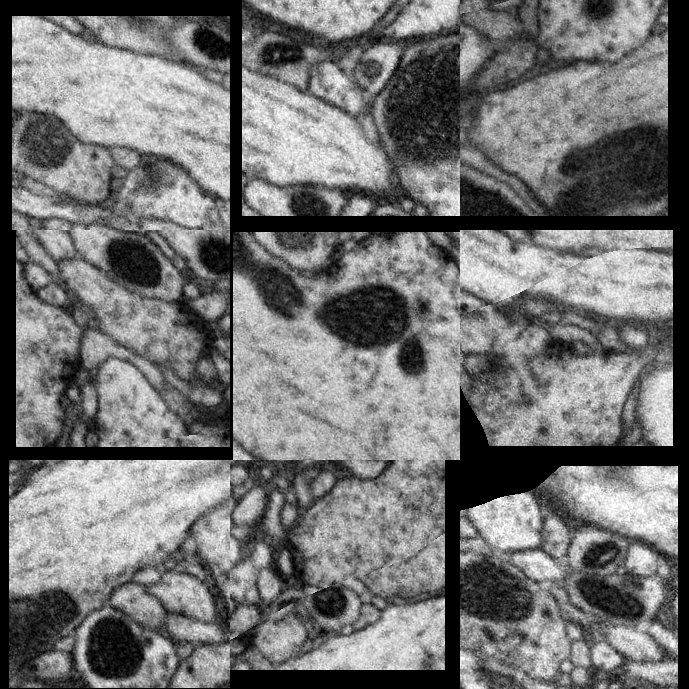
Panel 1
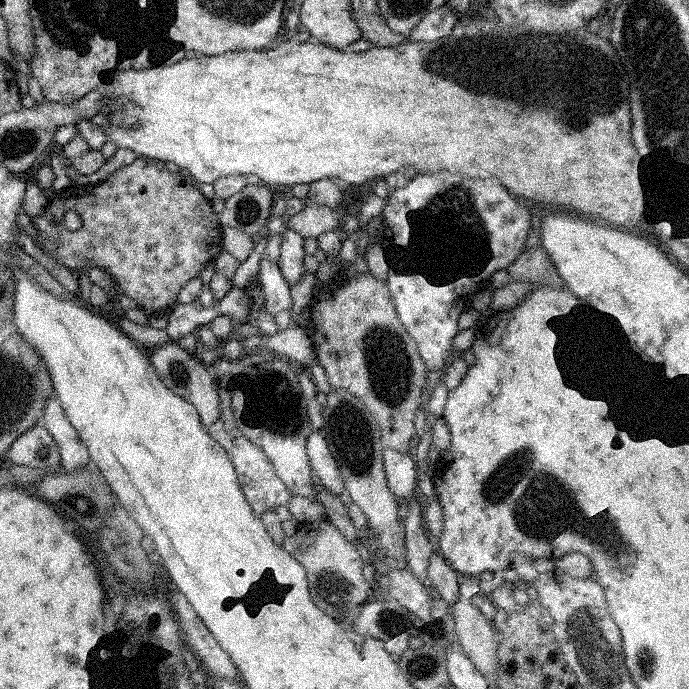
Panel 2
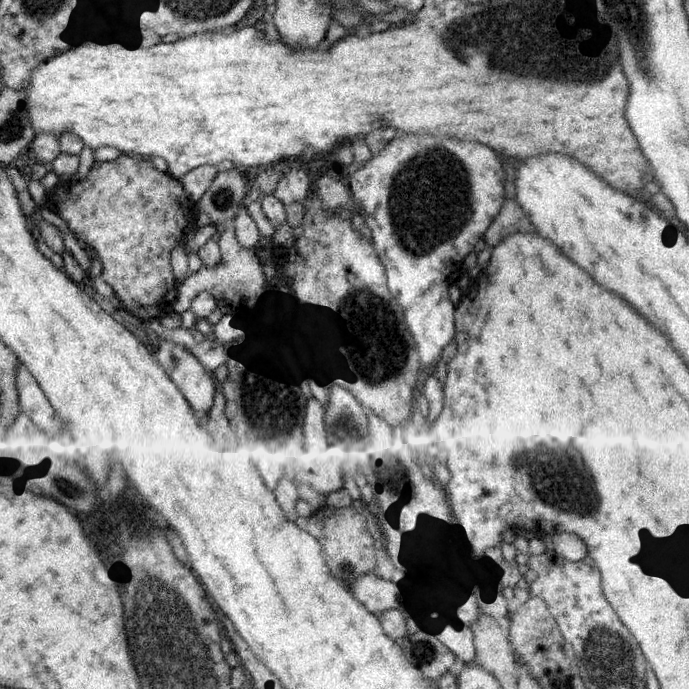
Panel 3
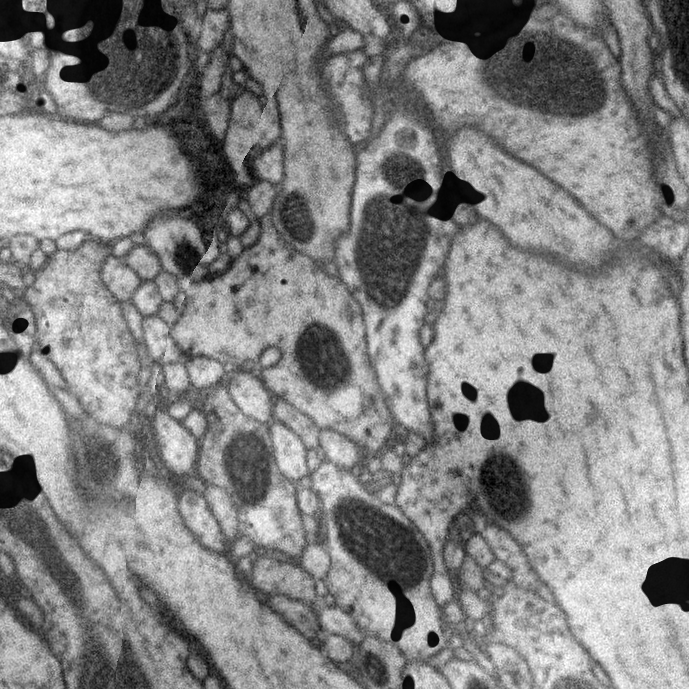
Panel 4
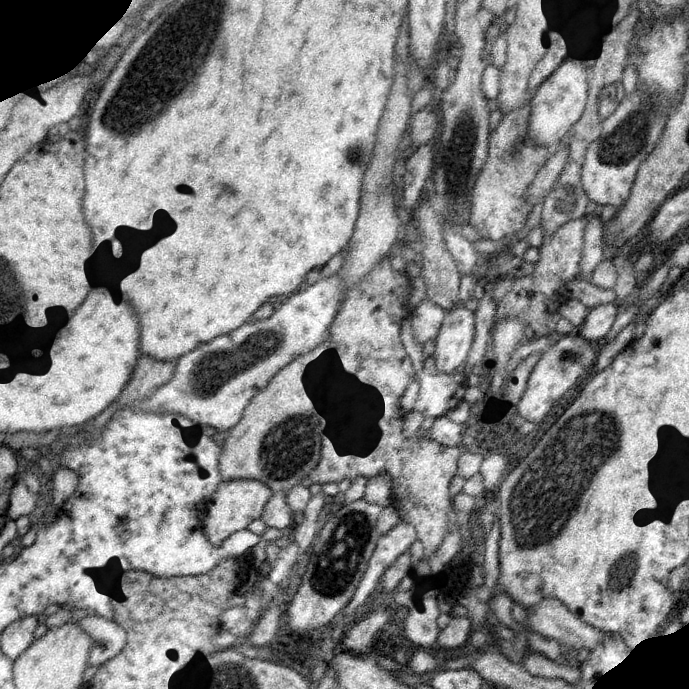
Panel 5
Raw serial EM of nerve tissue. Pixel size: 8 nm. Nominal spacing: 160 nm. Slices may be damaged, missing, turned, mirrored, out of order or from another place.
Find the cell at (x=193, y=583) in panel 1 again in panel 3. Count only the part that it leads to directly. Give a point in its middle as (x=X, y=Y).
(x=302, y=20)

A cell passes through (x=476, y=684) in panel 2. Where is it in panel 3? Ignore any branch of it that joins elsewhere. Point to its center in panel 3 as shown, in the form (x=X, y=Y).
(x=460, y=639)

